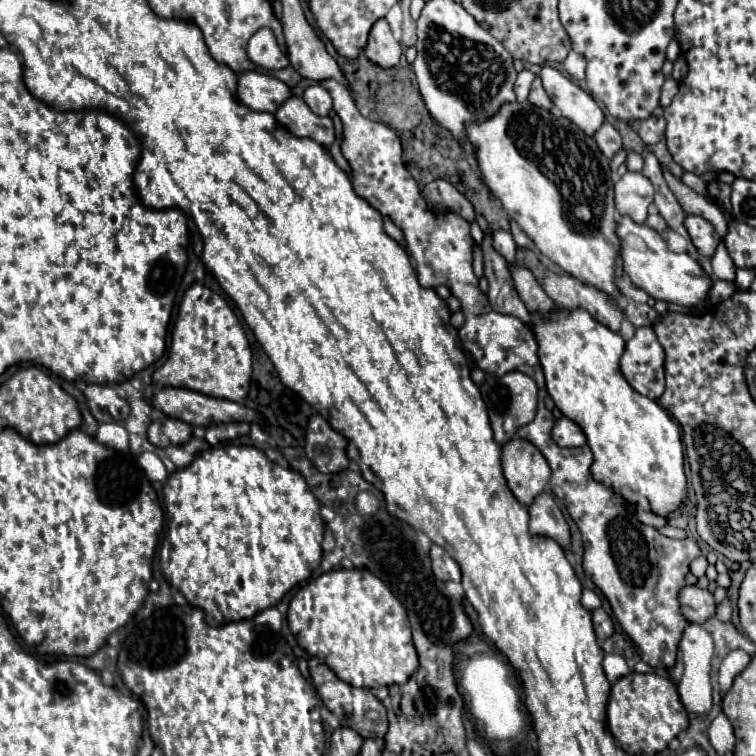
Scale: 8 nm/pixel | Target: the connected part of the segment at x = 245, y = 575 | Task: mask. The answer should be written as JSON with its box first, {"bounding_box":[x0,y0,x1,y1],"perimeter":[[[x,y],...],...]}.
{"bounding_box":[159,444,326,626],"perimeter":[[[228,444],[228,446],[222,446],[222,448],[204,450],[202,454],[198,454],[194,458],[194,462],[188,468],[180,468],[180,470],[176,470],[174,474],[170,474],[166,478],[166,482],[164,482],[164,505],[166,522],[168,522],[168,534],[159,551],[161,571],[169,584],[176,586],[192,606],[202,608],[206,612],[206,622],[210,626],[220,626],[220,624],[226,624],[226,622],[232,622],[232,620],[254,618],[258,612],[262,612],[270,606],[276,606],[290,588],[294,588],[296,584],[308,580],[310,574],[320,566],[320,560],[322,560],[320,542],[322,542],[326,524],[320,516],[318,498],[314,496],[314,492],[310,490],[310,486],[306,484],[306,480],[300,472],[296,472],[292,468],[282,468],[278,462],[270,460],[256,446]]]}

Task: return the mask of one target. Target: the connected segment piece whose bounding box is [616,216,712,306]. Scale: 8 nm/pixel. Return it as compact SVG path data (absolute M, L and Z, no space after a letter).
M628 216L618 218L616 236L620 238L620 258L622 258L622 272L644 292L648 292L654 300L676 302L684 306L702 304L708 296L712 286L710 276L700 268L700 264L684 254L674 254L668 250L662 236L650 228L648 224L636 224Z

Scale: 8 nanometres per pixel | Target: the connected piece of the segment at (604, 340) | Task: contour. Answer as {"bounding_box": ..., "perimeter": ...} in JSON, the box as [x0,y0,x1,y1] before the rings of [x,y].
{"bounding_box":[532,308,686,516],"perimeter":[[[552,308],[546,314],[532,314],[532,334],[538,342],[538,358],[546,376],[546,388],[560,412],[576,422],[594,452],[592,476],[612,486],[628,502],[642,510],[652,510],[666,516],[686,500],[686,474],[684,474],[684,448],[680,426],[650,398],[632,390],[620,372],[620,356],[624,352],[624,340],[620,334],[608,330],[596,322],[586,310]]]}

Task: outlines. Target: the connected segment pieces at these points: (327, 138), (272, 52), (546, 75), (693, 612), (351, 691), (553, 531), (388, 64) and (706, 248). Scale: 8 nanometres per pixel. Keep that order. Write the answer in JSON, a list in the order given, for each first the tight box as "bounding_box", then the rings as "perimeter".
[{"bounding_box":[274,96,334,146],"perimeter":[[[290,96],[286,102],[282,102],[274,112],[274,118],[278,126],[286,128],[296,138],[312,138],[314,142],[326,146],[334,142],[332,118],[316,116],[298,96]]]},{"bounding_box":[248,28,288,70],"perimeter":[[[262,28],[250,38],[248,56],[254,64],[268,70],[280,70],[288,66],[288,58],[280,52],[276,36],[270,28]]]},{"bounding_box":[540,66,604,136],"perimeter":[[[542,66],[540,78],[544,90],[560,108],[562,116],[580,126],[588,136],[594,136],[596,130],[604,124],[604,112],[594,102],[594,98],[552,66]]]},{"bounding_box":[680,586,716,624],"perimeter":[[[684,586],[680,592],[680,610],[688,622],[704,624],[710,616],[716,614],[714,594],[698,586]]]},{"bounding_box":[310,664,388,738],"perimeter":[[[320,664],[318,668],[312,668],[310,676],[312,676],[312,682],[314,682],[322,702],[326,704],[326,708],[330,712],[334,712],[338,716],[342,726],[348,726],[348,728],[356,730],[362,738],[384,738],[386,736],[386,732],[388,732],[386,708],[368,688],[354,688],[354,686],[346,684],[326,664]]]},{"bounding_box":[528,492,570,546],"perimeter":[[[546,492],[538,494],[534,502],[528,506],[528,512],[530,512],[530,534],[550,536],[560,546],[570,544],[570,528],[550,494]]]},{"bounding_box":[364,20,402,68],"perimeter":[[[378,20],[370,32],[368,44],[364,48],[364,54],[368,60],[378,64],[380,68],[394,68],[400,62],[402,56],[402,46],[400,42],[392,36],[390,26],[386,20]]]},{"bounding_box":[684,216,720,258],"perimeter":[[[686,216],[684,224],[686,224],[686,230],[688,230],[698,254],[702,258],[712,258],[716,252],[716,246],[720,244],[720,236],[716,236],[712,224],[708,220],[704,220],[702,216]]]}]

